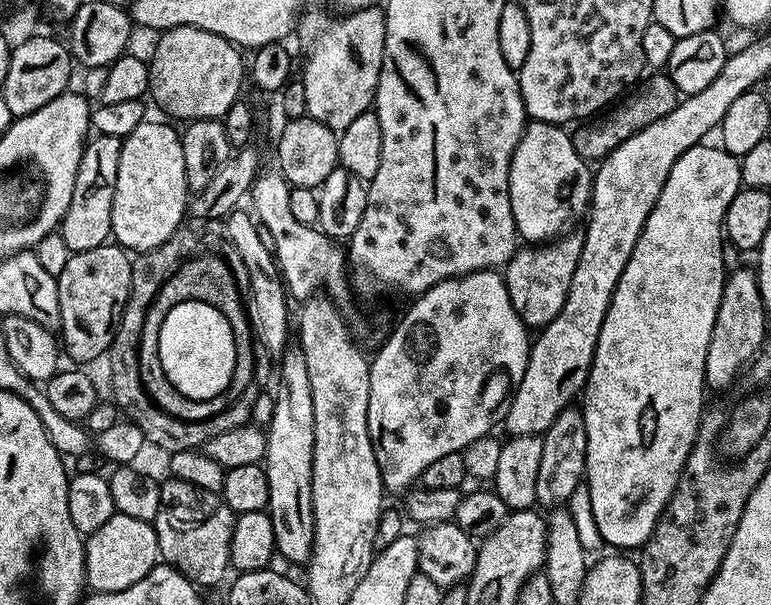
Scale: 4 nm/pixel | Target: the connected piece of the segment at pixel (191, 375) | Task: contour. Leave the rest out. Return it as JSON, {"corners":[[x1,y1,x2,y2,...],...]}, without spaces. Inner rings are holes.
{"corners":[[186,301,174,306,158,334,158,355,166,376,186,398,208,400,229,391,234,374,234,333,214,305]]}

